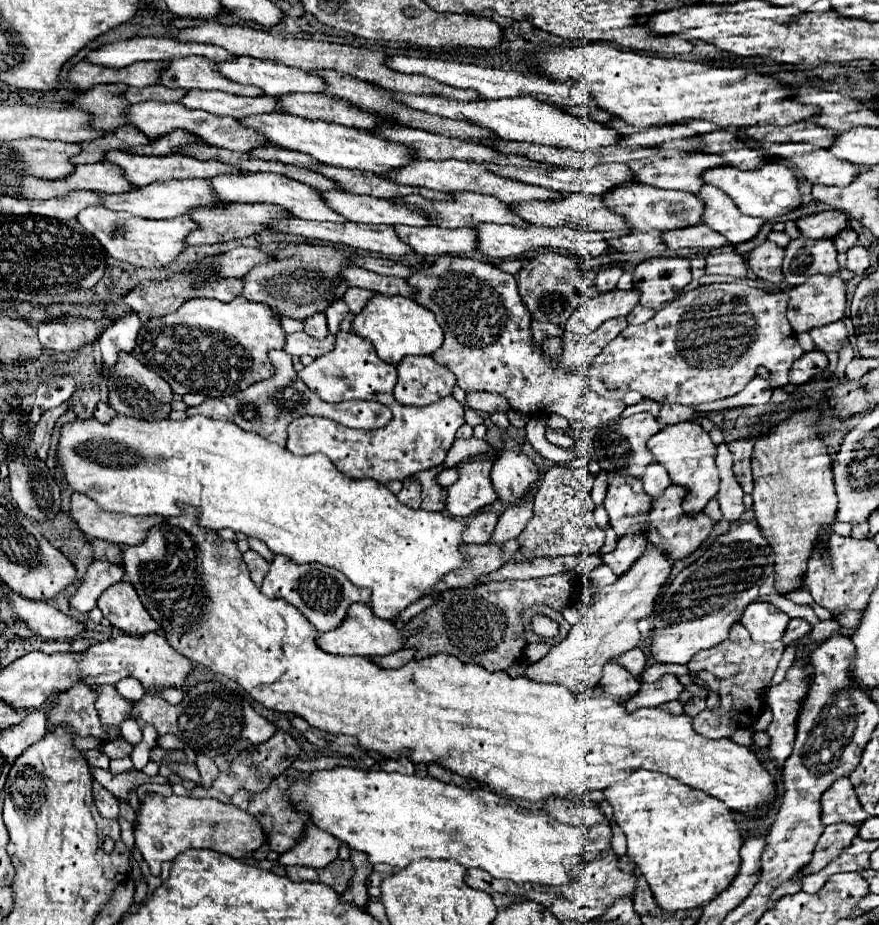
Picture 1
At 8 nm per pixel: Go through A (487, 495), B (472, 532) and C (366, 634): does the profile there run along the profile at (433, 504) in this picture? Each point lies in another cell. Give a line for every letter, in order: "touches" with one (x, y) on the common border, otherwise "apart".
A: touches (445, 499)
B: apart
C: apart

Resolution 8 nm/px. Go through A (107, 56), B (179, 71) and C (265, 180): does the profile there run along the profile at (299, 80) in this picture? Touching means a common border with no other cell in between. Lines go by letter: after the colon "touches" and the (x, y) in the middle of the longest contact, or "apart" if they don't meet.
A: touches (227, 60)
B: touches (237, 82)
C: apart

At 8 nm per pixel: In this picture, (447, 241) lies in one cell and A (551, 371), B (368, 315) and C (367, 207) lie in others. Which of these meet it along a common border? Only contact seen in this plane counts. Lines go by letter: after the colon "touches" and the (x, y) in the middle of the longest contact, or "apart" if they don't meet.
A: touches (450, 254)
B: apart
C: touches (413, 226)

